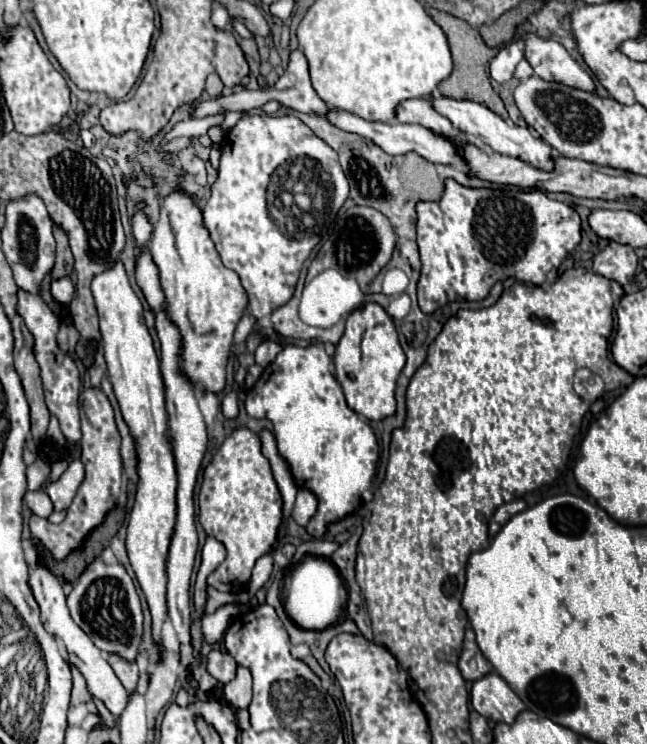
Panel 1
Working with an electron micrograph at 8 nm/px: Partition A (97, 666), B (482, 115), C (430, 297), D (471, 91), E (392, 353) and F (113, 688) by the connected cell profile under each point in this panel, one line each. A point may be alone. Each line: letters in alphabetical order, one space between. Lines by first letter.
A F
B
C
D
E

